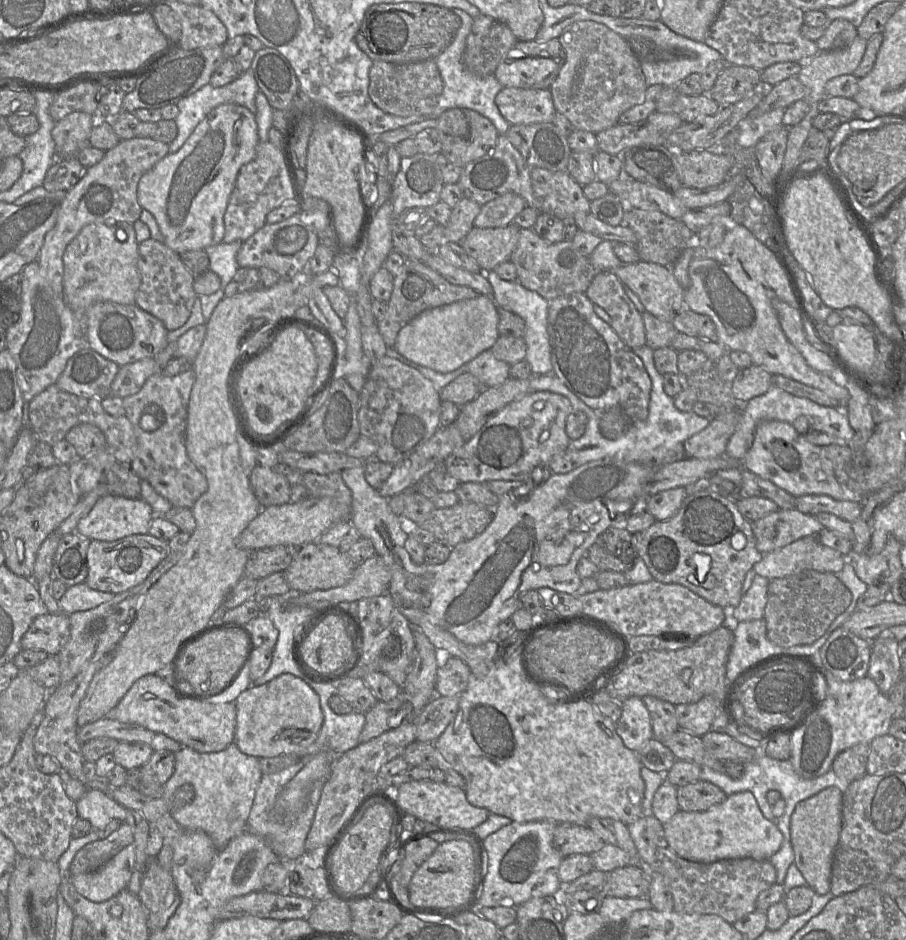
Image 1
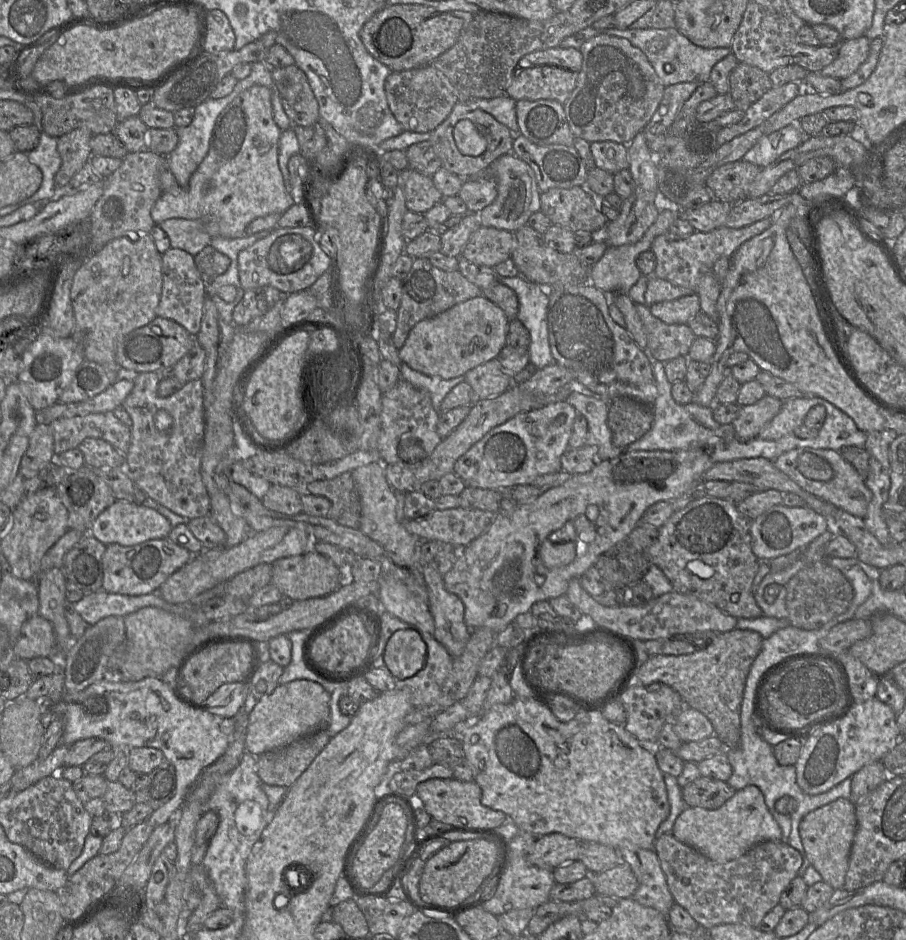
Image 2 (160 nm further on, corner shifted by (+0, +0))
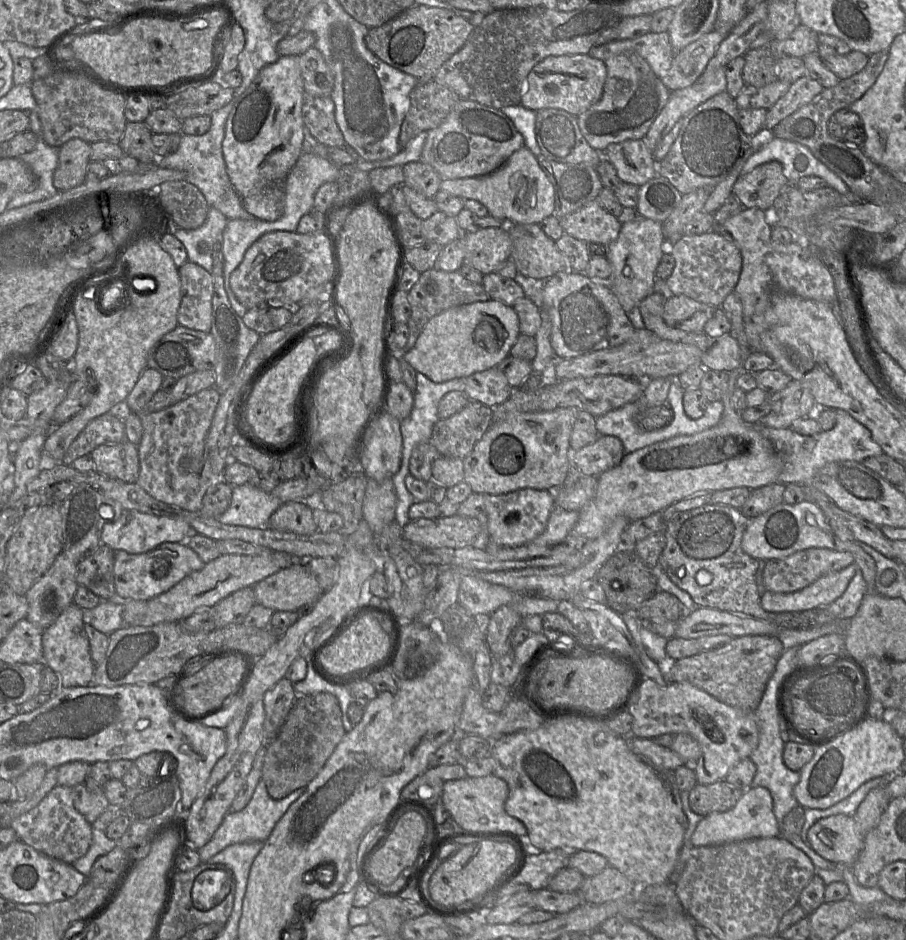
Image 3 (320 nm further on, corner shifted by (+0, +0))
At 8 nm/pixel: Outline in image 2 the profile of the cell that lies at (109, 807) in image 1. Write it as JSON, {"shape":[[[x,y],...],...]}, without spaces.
{"shape":[[[116,677],[105,679],[88,686],[78,694],[66,694],[55,705],[42,705],[42,722],[46,729],[54,717],[61,717],[64,722],[62,743],[71,746],[75,742],[86,738],[100,738],[105,740],[115,751],[126,751],[137,747],[151,747],[159,749],[176,771],[176,790],[171,800],[154,810],[146,821],[157,826],[176,818],[178,812],[198,781],[202,772],[213,764],[226,751],[234,730],[234,719],[224,718],[206,711],[192,709],[179,702],[172,693],[169,685],[159,677],[146,677],[139,681],[126,681]]]}

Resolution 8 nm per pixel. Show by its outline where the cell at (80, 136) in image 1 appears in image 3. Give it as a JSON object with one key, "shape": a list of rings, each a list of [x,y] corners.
{"shape":[[[72,138],[59,147],[58,166],[53,175],[53,185],[58,191],[67,191],[86,179],[90,162],[91,144]]]}

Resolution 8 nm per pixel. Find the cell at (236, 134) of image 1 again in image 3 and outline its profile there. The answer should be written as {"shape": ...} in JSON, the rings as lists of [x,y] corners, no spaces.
{"shape":[[[299,55],[280,56],[276,62],[260,70],[250,86],[235,99],[226,120],[222,151],[227,175],[243,207],[260,220],[275,221],[284,213],[286,178],[303,152],[305,125],[302,107],[305,96]]]}

